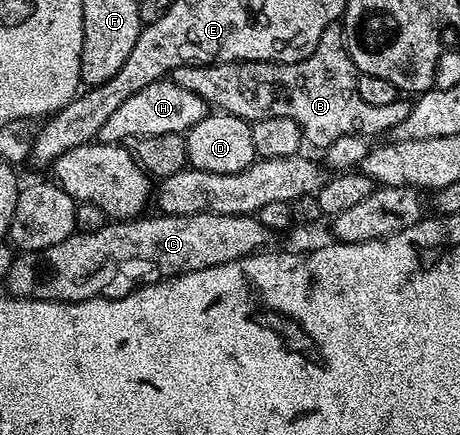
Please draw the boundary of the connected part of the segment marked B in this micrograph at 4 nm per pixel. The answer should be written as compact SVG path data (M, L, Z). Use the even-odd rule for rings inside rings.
M340 22L329 24L326 32L322 32L322 40L318 40L314 52L301 62L219 62L217 66L178 66L170 74L171 81L186 88L188 92L194 92L203 102L208 103L217 111L244 118L250 124L260 122L263 118L294 120L300 125L303 141L317 148L334 144L338 136L387 135L395 126L402 124L406 116L410 116L412 102L408 100L405 102L397 100L381 106L366 104L366 100L358 96L357 77L358 71L352 62L344 39L344 27Z

